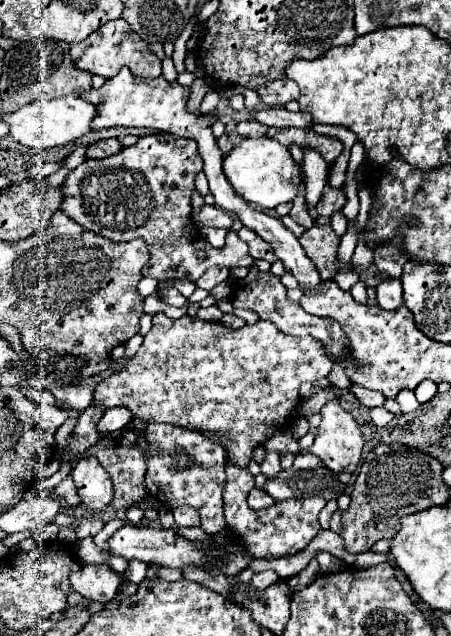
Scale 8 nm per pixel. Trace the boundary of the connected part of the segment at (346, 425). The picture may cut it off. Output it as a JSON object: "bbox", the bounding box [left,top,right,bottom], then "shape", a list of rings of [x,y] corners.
{"bbox":[308,400,364,472],"shape":[[[332,400],[332,402],[326,402],[320,410],[322,414],[322,422],[318,426],[318,434],[316,434],[316,440],[314,444],[308,448],[308,452],[316,454],[324,466],[328,466],[332,472],[354,472],[358,462],[360,462],[360,454],[362,454],[362,446],[364,446],[364,436],[358,428],[358,424],[354,422],[352,414],[346,412],[338,400]]]}

